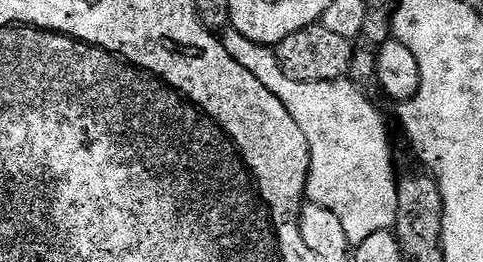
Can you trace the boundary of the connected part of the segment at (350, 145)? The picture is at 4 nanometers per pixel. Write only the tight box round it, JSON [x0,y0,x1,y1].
[223,30,398,246]

